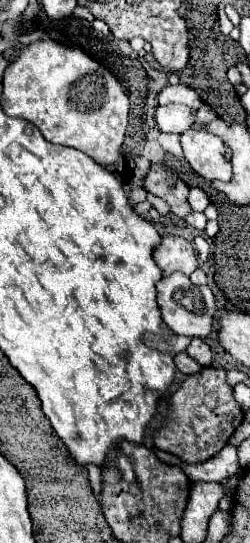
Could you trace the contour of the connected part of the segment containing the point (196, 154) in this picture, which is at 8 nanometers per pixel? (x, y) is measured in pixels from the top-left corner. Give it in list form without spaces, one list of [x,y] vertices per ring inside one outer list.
[[[188,129],[180,137],[184,157],[190,167],[206,181],[228,181],[232,177],[232,165],[226,159],[226,145],[220,137],[208,131]]]

